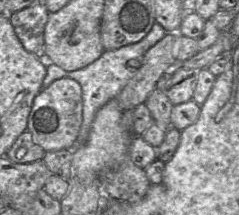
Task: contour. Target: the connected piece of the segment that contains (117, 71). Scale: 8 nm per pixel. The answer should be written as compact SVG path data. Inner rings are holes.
M154 22L148 34L139 42L115 50L104 50L97 60L84 68L75 71L66 71L55 64L47 65L47 72L43 79L41 89L47 88L53 81L63 77L72 78L81 86L83 102L82 124L75 146L80 146L87 140L98 110L121 92L126 83L140 67L141 60L146 51L160 41L166 34L165 29L159 23Z

